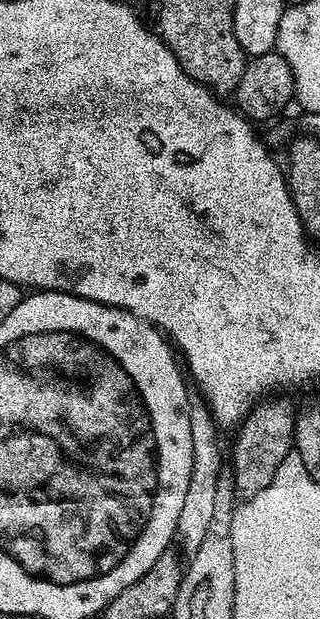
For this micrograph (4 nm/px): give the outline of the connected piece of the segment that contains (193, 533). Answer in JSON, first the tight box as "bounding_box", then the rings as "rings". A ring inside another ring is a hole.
{"bounding_box":[176,396,222,556],"rings":[[[194,396],[190,399],[190,423],[192,424],[192,454],[194,460],[192,462],[192,480],[188,482],[188,493],[184,499],[184,509],[180,512],[180,520],[178,521],[178,533],[176,535],[177,545],[182,545],[181,553],[191,556],[198,551],[200,544],[204,544],[204,536],[208,536],[208,524],[212,524],[212,515],[216,508],[216,492],[220,489],[218,482],[222,478],[222,446],[218,443],[218,433],[220,427],[214,421],[214,417],[210,414],[210,407],[206,405],[201,397]]]}

